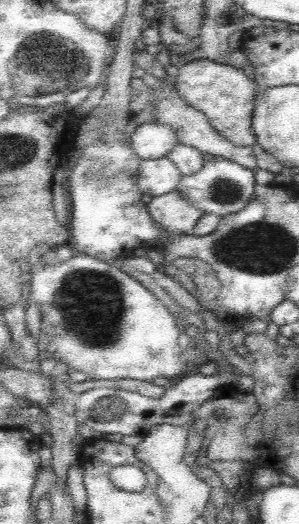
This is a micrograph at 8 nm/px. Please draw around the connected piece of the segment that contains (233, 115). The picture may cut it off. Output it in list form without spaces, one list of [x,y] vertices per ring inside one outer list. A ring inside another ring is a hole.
[[[206,58],[194,59],[179,67],[173,80],[181,99],[196,110],[202,111],[210,126],[214,127],[220,136],[237,146],[252,146],[256,143],[252,132],[252,115],[257,84],[242,68]]]

